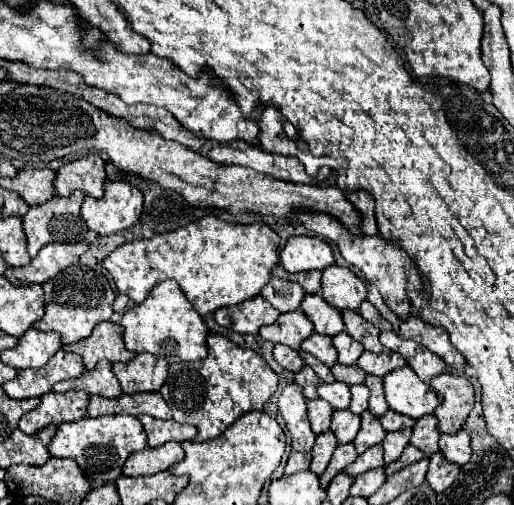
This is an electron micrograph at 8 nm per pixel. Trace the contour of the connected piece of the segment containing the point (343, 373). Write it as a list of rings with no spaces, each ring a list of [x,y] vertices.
[[[334,364],[332,366],[332,374],[338,382],[344,382],[348,386],[352,384],[362,384],[366,378],[366,372],[360,370],[358,366],[342,366],[342,364]]]

